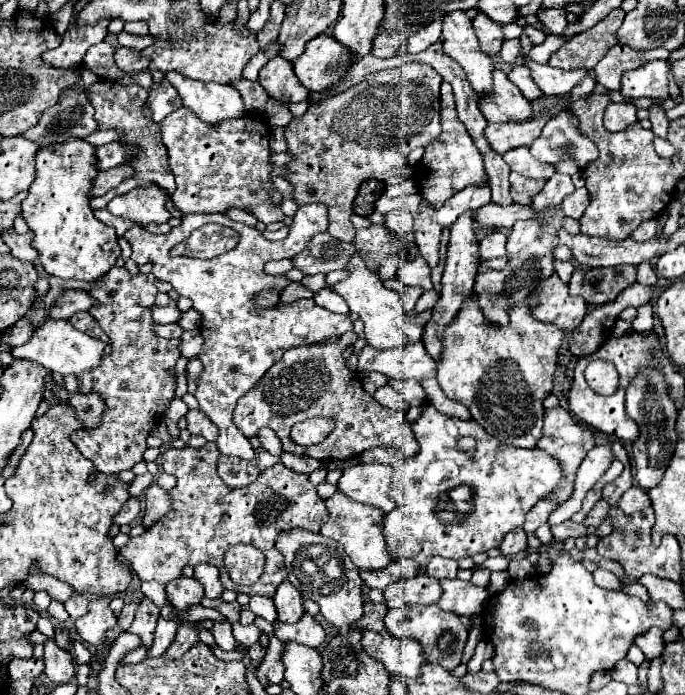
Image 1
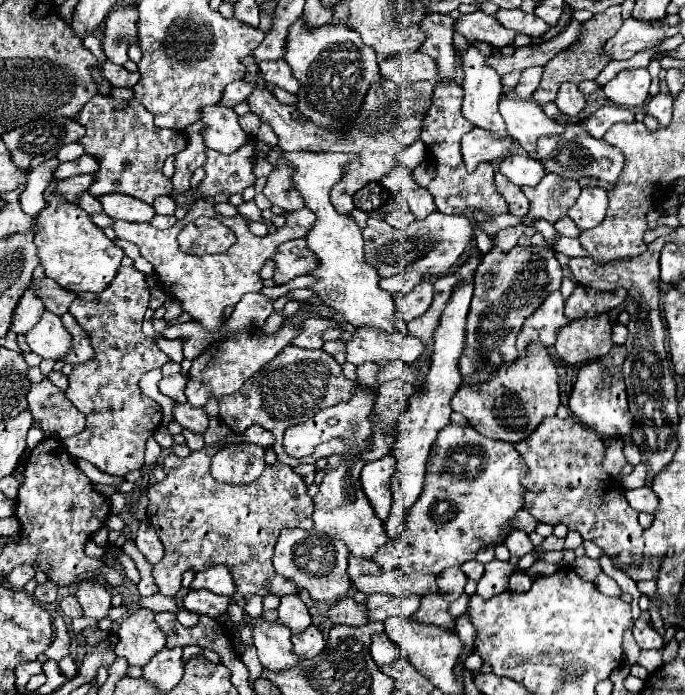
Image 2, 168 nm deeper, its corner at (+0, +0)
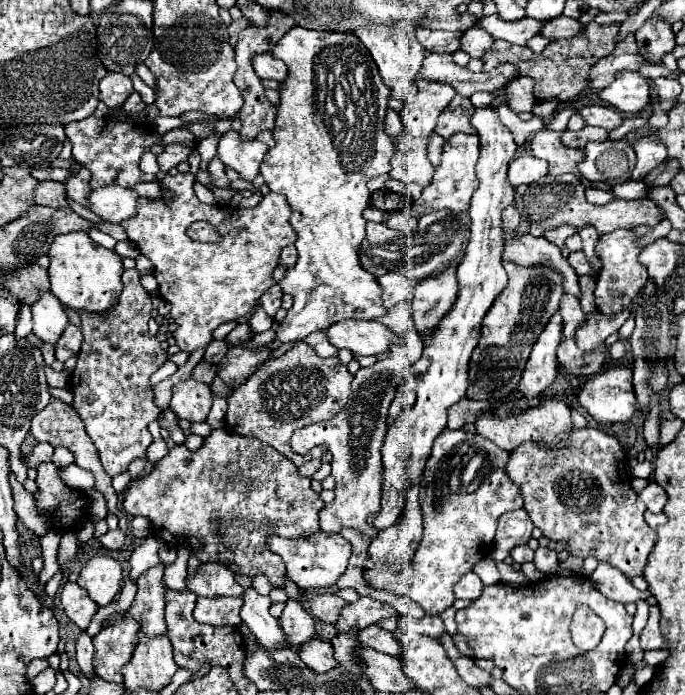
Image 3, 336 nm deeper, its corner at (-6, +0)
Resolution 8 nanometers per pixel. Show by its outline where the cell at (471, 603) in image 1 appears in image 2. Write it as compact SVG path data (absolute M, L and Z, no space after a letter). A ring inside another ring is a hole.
M436 591L436 593L428 593L428 597L422 597L422 605L412 617L420 623L434 623L434 625L454 631L456 621L448 613L448 609L450 609L450 603L444 599L444 593Z

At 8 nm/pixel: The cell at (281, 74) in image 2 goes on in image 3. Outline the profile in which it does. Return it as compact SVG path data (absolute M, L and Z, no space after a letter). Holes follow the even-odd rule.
M270 53L254 55L252 65L254 65L260 79L276 79L276 81L286 79L286 65L280 59L270 57Z

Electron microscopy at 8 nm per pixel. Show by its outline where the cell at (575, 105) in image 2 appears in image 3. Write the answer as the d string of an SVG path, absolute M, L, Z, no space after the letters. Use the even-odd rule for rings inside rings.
M586 105L578 111L584 121L588 125L594 125L594 127L604 127L608 131L612 129L618 129L622 123L624 123L624 117L618 115L614 109L610 107L602 107L602 105Z

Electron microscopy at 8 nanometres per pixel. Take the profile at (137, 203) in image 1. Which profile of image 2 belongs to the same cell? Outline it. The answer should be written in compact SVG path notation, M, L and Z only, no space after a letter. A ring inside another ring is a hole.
M108 193L100 197L100 203L108 217L130 223L150 223L154 219L154 207L124 193Z

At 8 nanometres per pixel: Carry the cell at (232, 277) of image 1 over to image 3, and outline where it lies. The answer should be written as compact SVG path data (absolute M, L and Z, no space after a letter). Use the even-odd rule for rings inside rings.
M174 173L160 181L162 195L156 199L138 199L138 213L120 225L126 229L128 239L136 243L142 255L146 255L154 263L154 277L158 281L158 291L162 299L170 303L170 317L178 325L174 331L176 345L182 351L192 353L196 347L206 347L210 343L212 331L226 321L240 319L248 311L252 311L254 301L264 293L264 289L270 289L274 285L272 271L280 263L280 251L286 245L296 243L298 235L294 233L290 225L290 205L284 201L278 193L268 193L262 203L256 209L240 209L240 207L228 207L228 205L208 205L202 203L194 189L194 177L190 173ZM164 193L172 195L172 201L164 201ZM194 221L206 221L210 223L218 235L222 237L218 243L200 243L192 241L186 231Z

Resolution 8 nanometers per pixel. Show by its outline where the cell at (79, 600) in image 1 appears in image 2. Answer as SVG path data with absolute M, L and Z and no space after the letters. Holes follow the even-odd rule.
M74 595L64 597L64 599L62 599L62 603L60 603L60 609L62 609L62 613L64 613L66 617L70 617L70 619L74 619L74 617L82 617L80 603L76 601L76 597L74 597Z

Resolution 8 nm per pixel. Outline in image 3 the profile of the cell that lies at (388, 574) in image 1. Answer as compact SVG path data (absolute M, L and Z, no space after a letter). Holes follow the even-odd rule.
M340 529L340 535L352 545L352 555L350 555L350 565L362 567L368 559L368 537L364 533L358 533L356 529Z

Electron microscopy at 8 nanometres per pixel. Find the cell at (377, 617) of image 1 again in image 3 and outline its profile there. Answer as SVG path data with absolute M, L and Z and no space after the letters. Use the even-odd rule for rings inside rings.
M300 591L298 601L304 601L308 611L324 623L336 623L342 611L342 599L334 593L304 593Z

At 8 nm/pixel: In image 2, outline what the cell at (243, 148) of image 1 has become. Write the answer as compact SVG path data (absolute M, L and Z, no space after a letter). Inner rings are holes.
M248 139L236 153L230 155L216 153L214 149L206 149L206 157L208 159L202 165L206 177L198 183L194 197L190 197L192 187L174 197L178 207L192 209L192 205L198 199L212 199L218 193L226 193L226 195L242 193L246 187L254 185L256 181L256 175L252 171L254 167L252 159L256 157L254 139Z

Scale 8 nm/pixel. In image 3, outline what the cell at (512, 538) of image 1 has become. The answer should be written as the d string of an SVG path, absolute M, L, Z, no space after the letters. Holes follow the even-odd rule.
M518 545L518 547L514 547L512 551L510 551L510 557L514 559L514 563L526 563L526 561L532 561L532 557L534 557L534 551L528 547L528 545Z

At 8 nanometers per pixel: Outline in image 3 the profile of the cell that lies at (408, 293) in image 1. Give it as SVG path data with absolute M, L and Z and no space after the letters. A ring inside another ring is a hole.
M448 267L442 273L420 281L412 299L416 329L434 329L434 325L442 321L442 313L446 313L446 309L454 305L454 293L458 293L454 267Z

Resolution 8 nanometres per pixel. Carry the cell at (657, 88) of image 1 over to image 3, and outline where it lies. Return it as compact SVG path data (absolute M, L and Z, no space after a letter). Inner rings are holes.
M622 71L614 77L612 85L600 93L600 99L620 113L638 113L642 111L650 97L648 97L648 81L632 71Z

